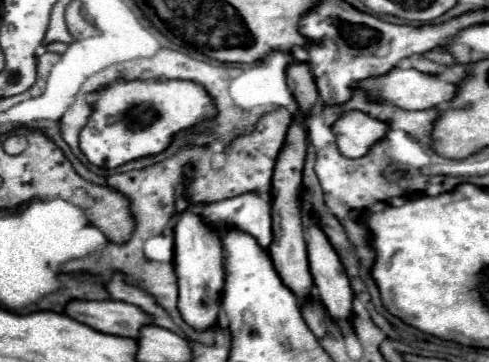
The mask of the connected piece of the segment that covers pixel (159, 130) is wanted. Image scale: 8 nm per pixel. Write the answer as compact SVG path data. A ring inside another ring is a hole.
M121 77L115 83L105 85L97 91L97 99L91 109L93 109L91 117L79 133L79 147L89 159L89 163L101 169L115 169L133 159L159 155L171 145L173 135L177 135L179 131L191 131L201 123L215 119L217 115L215 101L205 91L205 87L195 81L181 81L181 79L141 81L141 79ZM133 109L153 109L153 111L137 111L137 115L133 119L129 117L129 121L141 121L141 123L151 123L153 119L155 121L151 125L137 125L137 123L129 125L125 121L125 115L129 115Z

